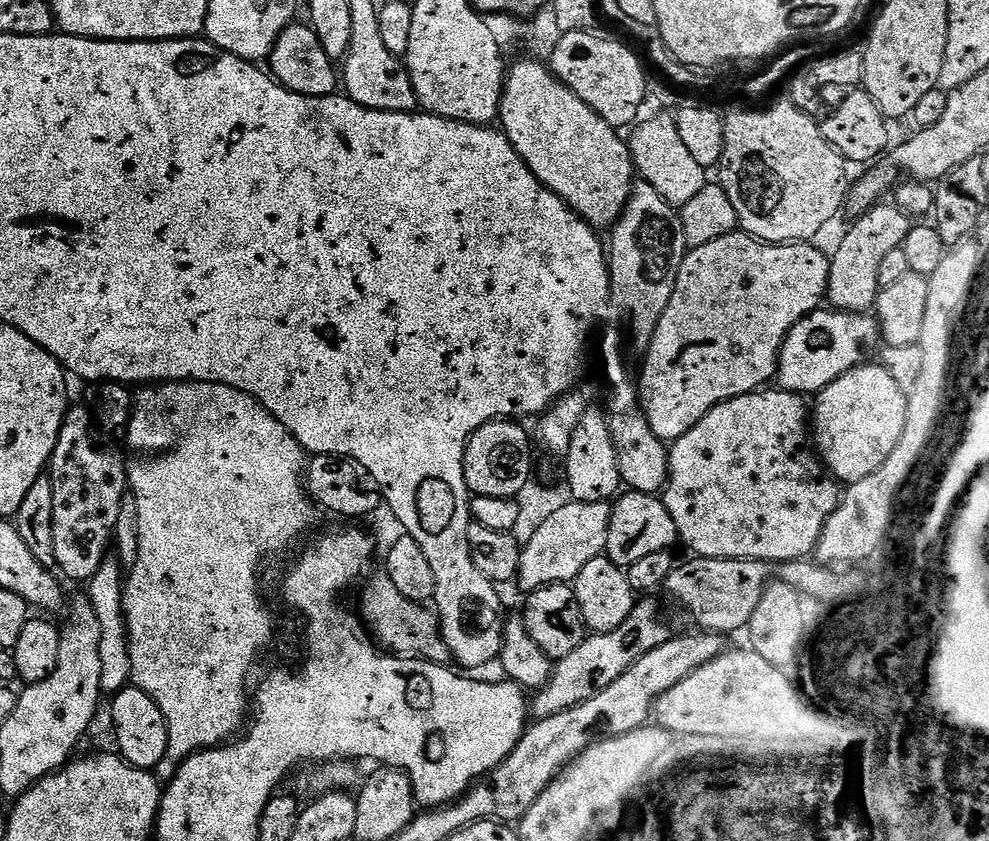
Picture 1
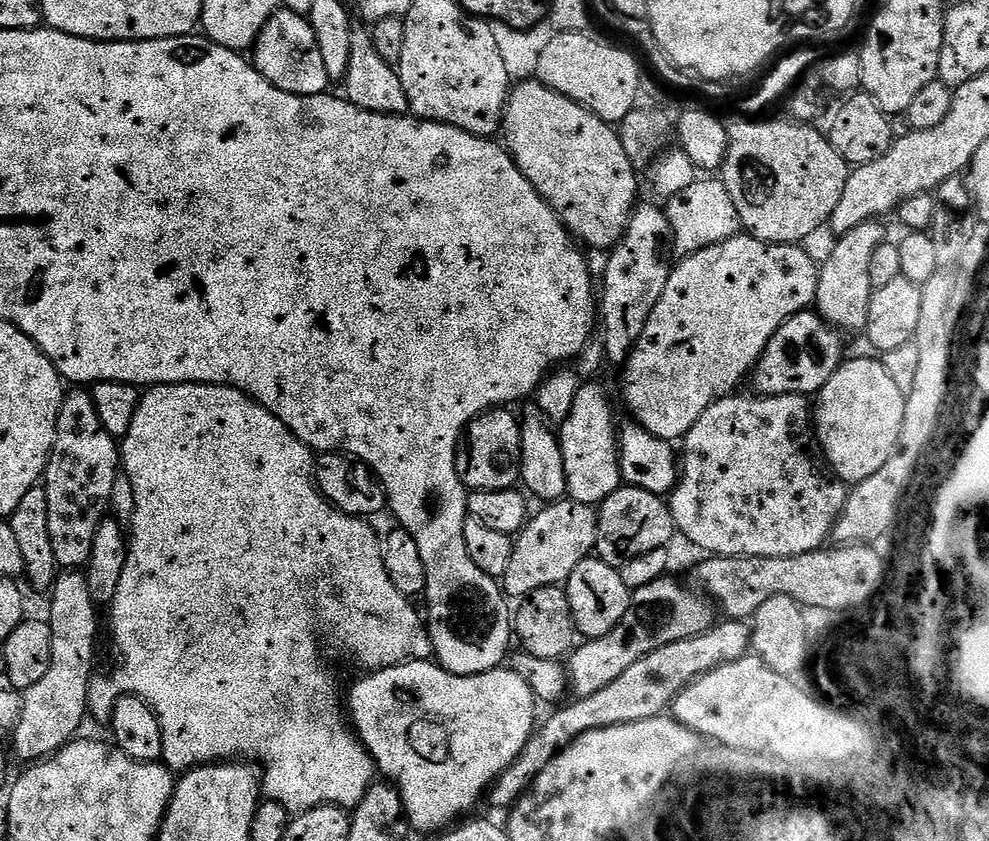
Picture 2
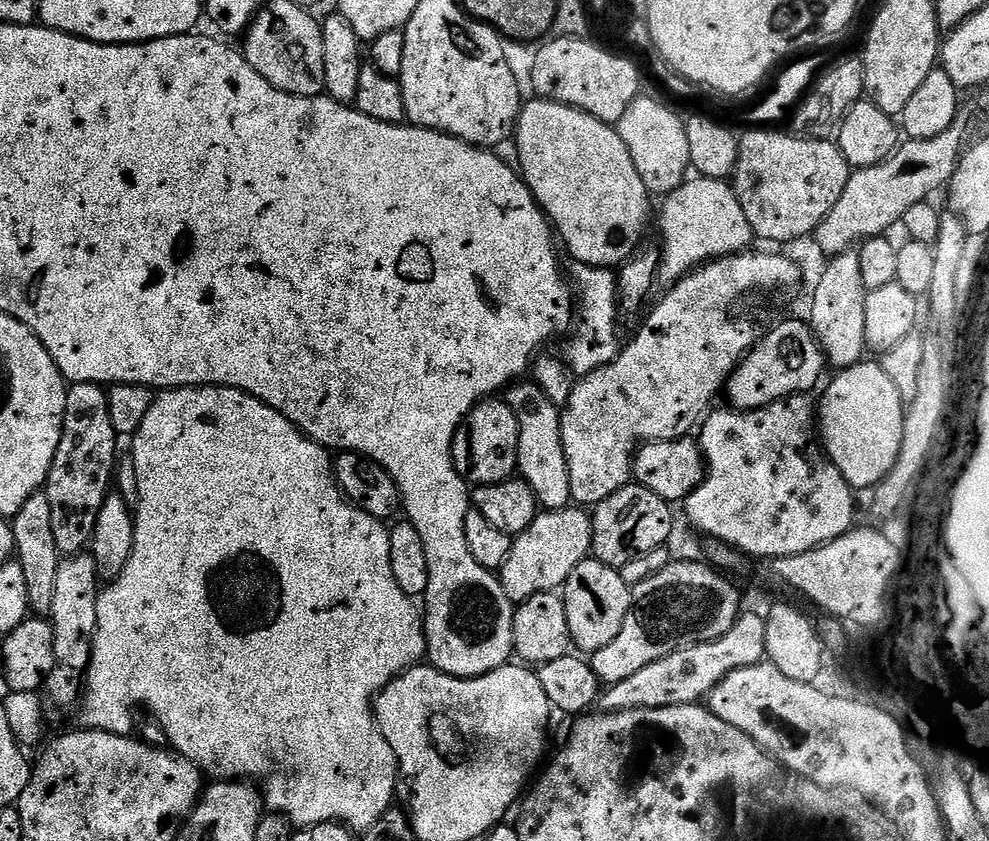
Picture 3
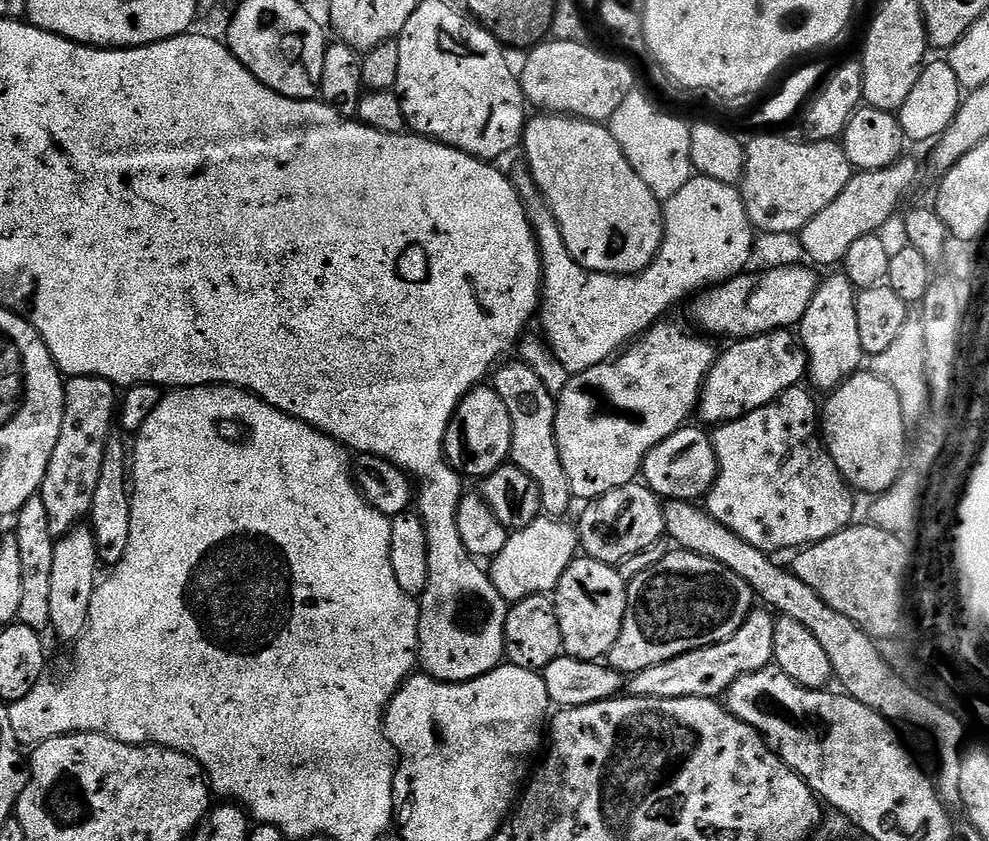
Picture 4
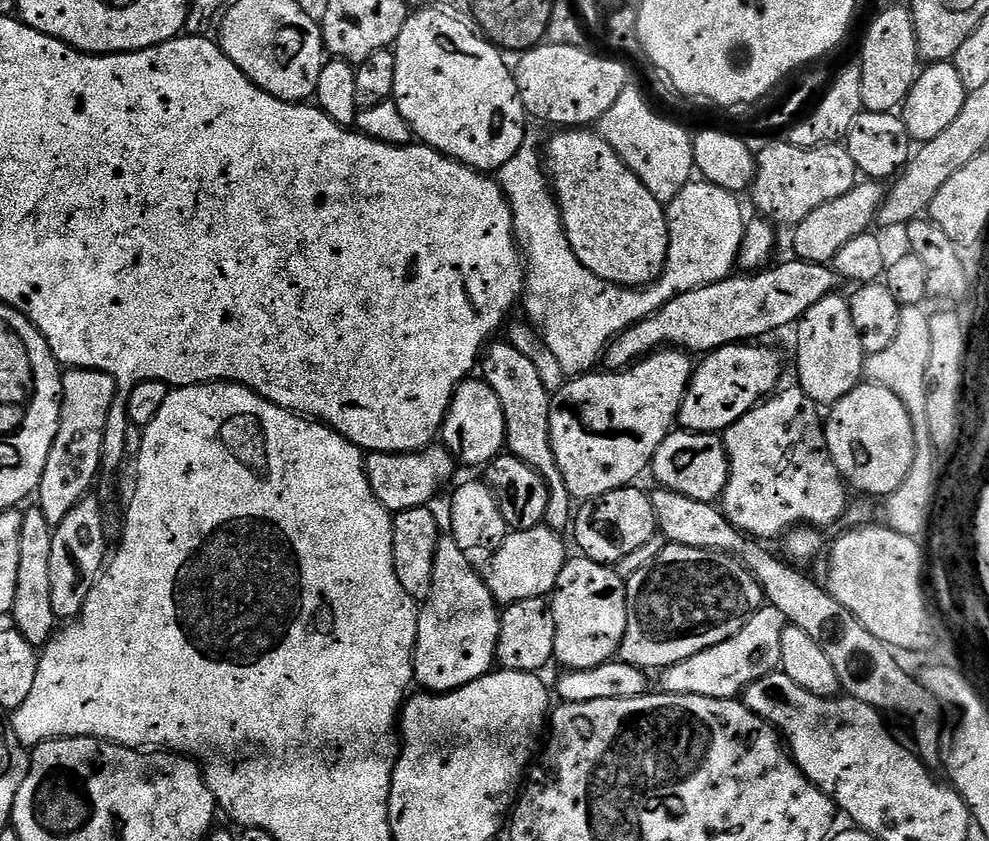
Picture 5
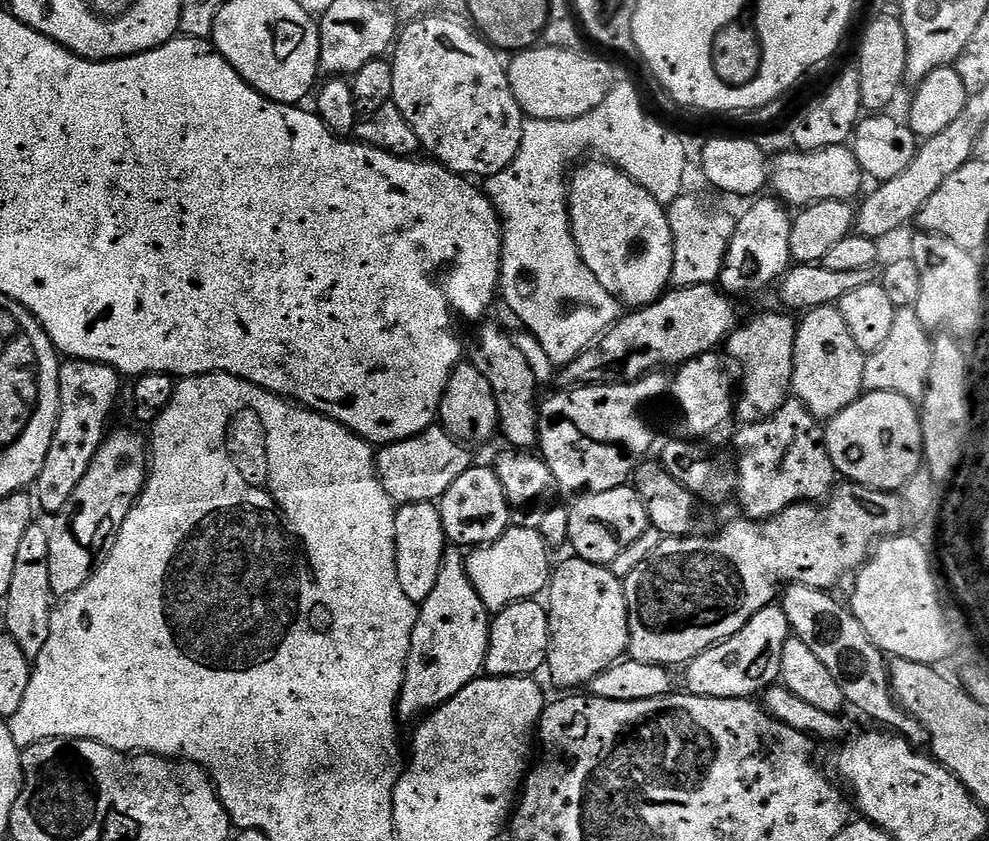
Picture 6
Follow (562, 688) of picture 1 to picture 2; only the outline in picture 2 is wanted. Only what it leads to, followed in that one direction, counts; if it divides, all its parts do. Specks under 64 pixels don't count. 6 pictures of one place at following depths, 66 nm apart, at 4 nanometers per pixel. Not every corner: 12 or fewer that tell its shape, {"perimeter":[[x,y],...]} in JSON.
{"perimeter":[[687,583],[631,593],[622,622],[584,640],[566,671],[577,697],[598,694],[638,658],[717,623]]}

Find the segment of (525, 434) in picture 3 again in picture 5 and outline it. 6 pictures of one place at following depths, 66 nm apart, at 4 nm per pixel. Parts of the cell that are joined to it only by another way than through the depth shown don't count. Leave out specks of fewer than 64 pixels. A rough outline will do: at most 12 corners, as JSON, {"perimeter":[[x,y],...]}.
{"perimeter":[[510,342],[489,343],[482,379],[506,414],[507,451],[548,483],[544,524],[573,523],[550,442],[552,396]]}

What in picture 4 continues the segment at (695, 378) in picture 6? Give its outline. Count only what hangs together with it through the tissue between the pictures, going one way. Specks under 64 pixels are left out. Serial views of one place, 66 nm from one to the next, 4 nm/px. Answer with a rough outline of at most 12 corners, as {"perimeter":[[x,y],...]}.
{"perimeter":[[795,331],[750,336],[717,355],[698,416],[719,426],[808,376]]}

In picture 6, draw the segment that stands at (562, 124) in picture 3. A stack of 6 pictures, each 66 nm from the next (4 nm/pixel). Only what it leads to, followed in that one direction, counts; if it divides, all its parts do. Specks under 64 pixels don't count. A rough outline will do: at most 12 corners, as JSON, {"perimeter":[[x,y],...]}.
{"perimeter":[[604,158],[570,176],[590,274],[632,310],[672,284],[665,205]]}

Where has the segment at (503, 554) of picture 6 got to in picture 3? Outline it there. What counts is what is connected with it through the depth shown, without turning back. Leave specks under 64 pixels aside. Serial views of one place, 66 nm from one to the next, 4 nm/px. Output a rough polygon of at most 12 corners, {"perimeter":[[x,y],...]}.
{"perimeter":[[583,507],[541,511],[498,569],[513,602],[556,592],[589,559]]}

